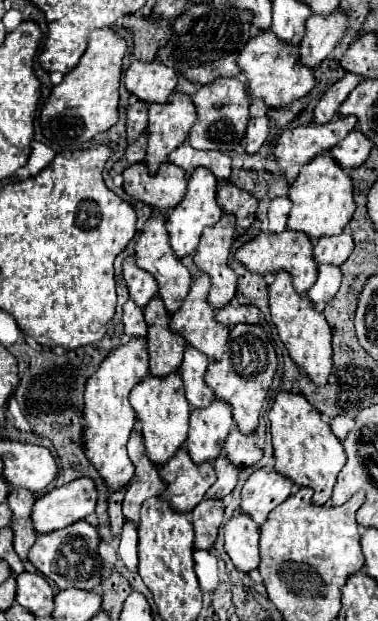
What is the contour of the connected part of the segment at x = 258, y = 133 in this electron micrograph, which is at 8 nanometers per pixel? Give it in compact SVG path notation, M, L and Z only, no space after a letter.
M267 115L249 121L247 135L245 135L245 141L247 141L245 149L247 149L247 153L257 153L263 147L265 139L269 135L269 127L271 127L271 119Z

